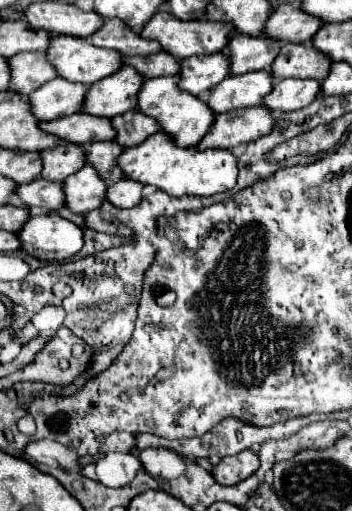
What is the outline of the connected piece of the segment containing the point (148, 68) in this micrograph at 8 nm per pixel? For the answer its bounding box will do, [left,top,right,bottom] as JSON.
[124,52,180,78]

